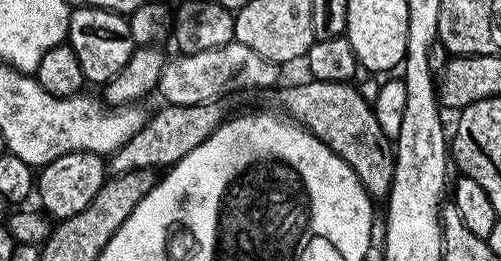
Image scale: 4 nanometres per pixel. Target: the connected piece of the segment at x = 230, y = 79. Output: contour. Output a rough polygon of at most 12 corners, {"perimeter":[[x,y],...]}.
{"perimeter":[[233,41],[179,54],[161,72],[169,106],[259,90],[280,67]]}

